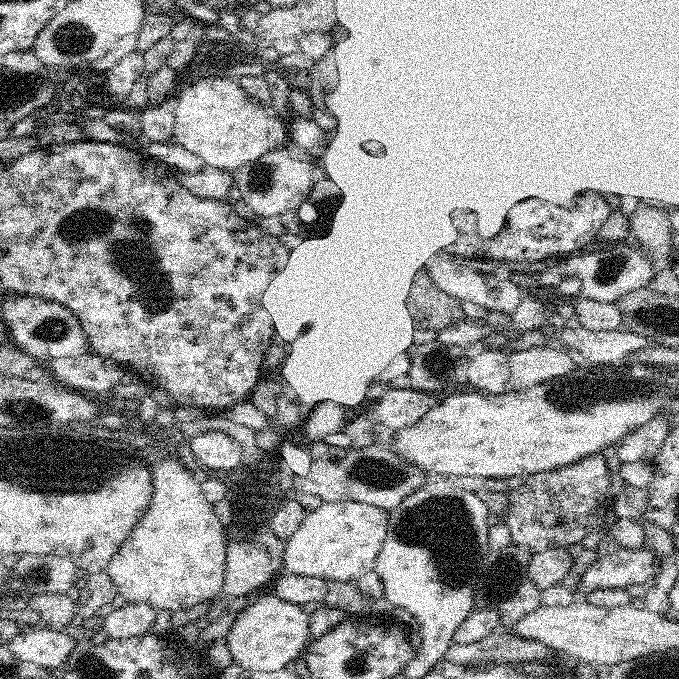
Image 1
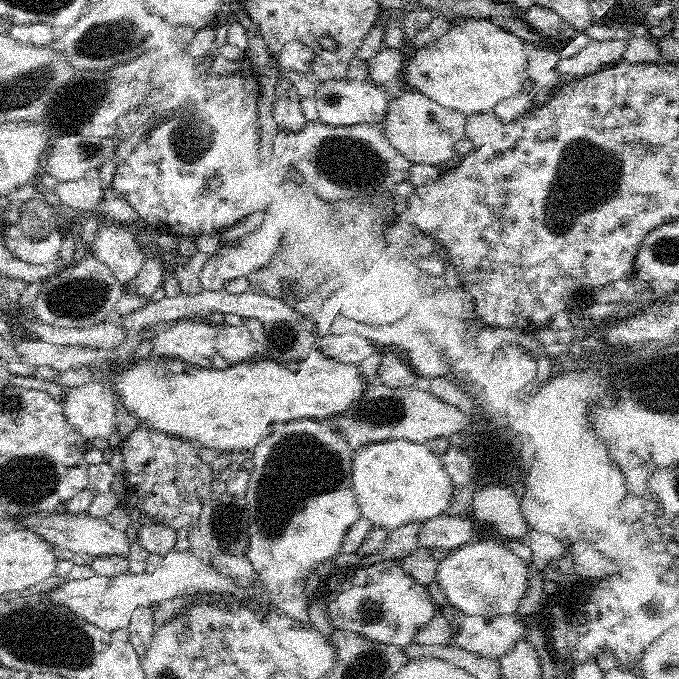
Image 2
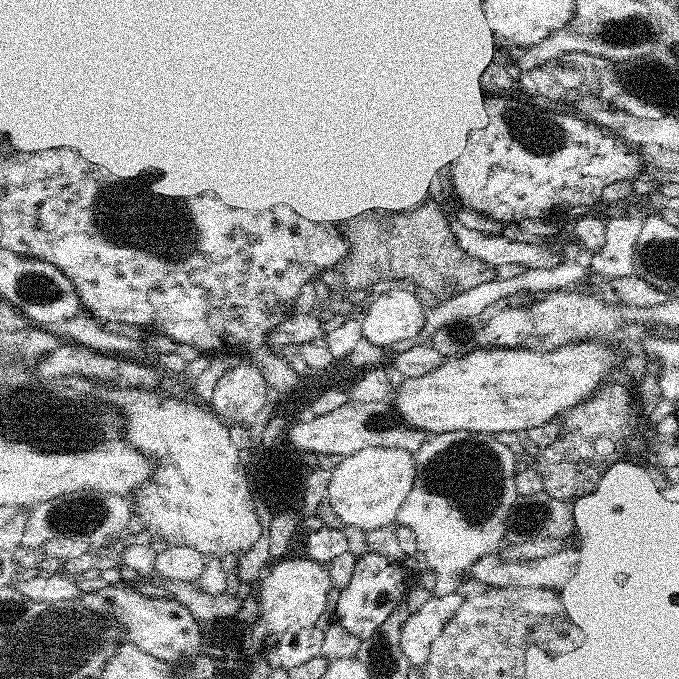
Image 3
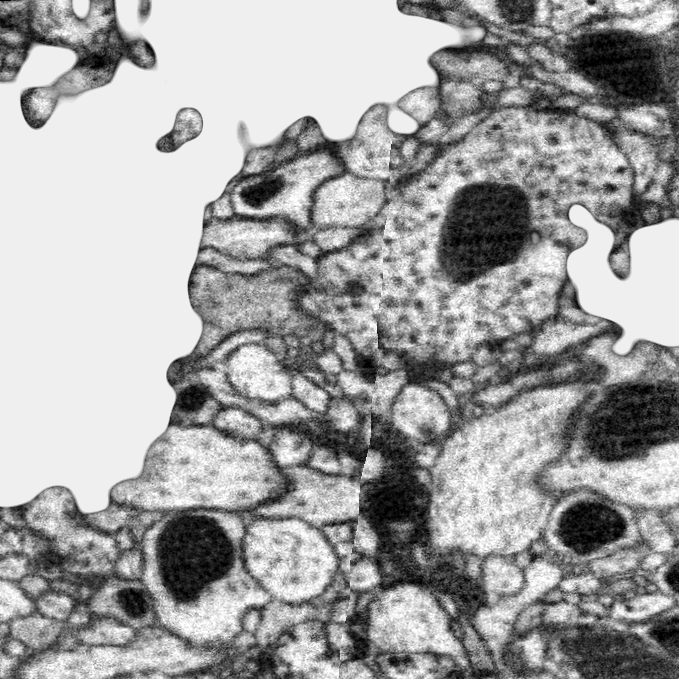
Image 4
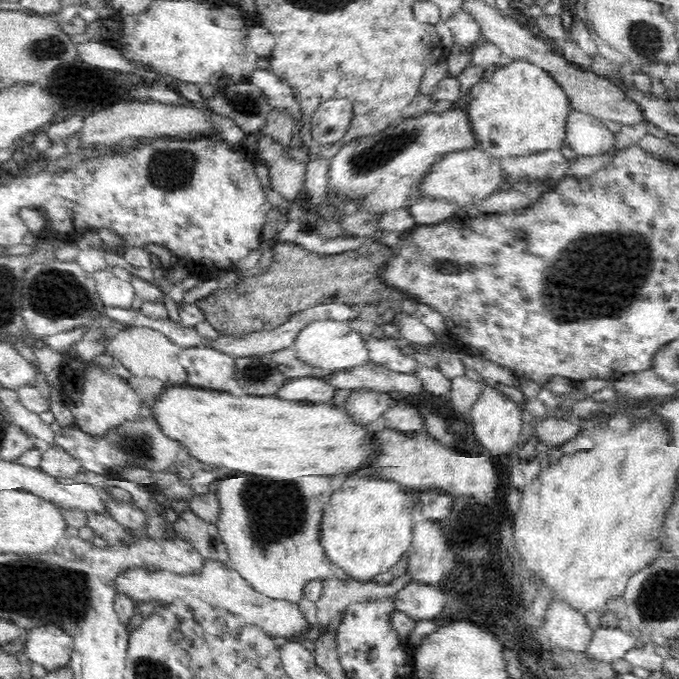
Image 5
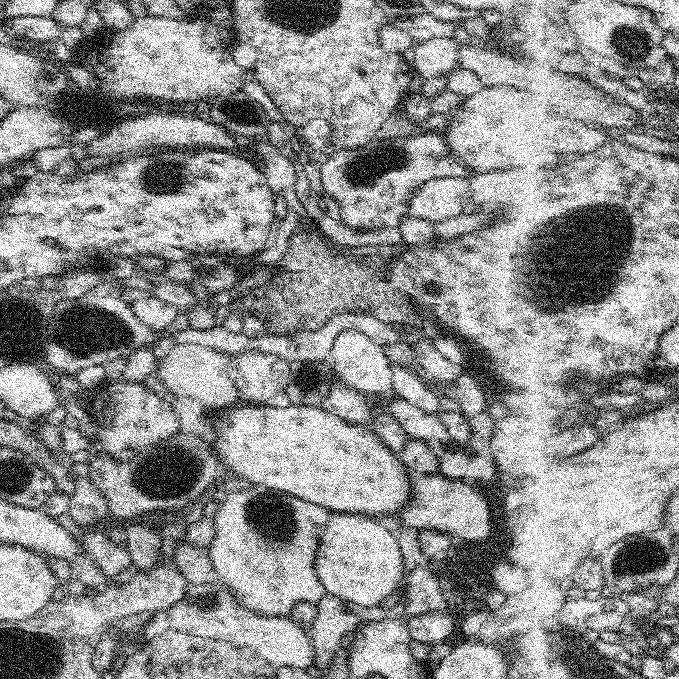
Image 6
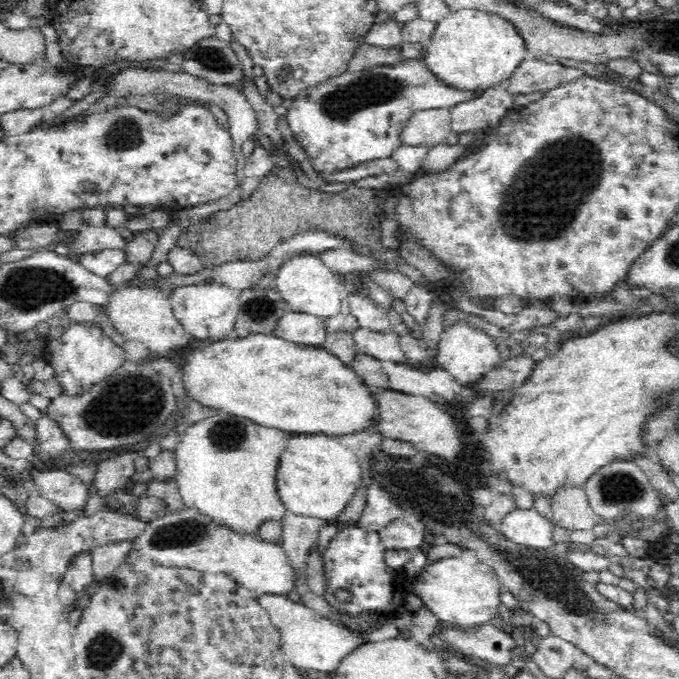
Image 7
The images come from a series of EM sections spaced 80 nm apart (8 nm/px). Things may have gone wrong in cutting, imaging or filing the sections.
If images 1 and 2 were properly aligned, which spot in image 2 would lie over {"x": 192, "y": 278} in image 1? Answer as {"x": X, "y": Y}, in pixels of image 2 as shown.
{"x": 528, "y": 202}

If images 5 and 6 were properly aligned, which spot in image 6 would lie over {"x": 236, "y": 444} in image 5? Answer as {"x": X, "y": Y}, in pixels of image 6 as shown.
{"x": 277, "y": 460}

